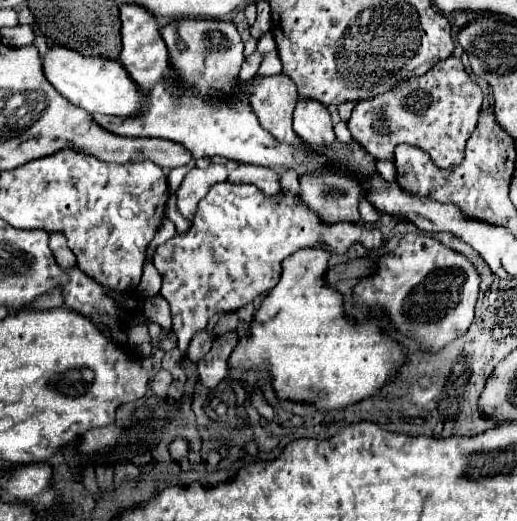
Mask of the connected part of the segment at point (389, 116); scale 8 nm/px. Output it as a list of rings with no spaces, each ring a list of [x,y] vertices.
[[[448,57],[414,81],[402,81],[378,97],[358,101],[350,117],[350,133],[374,159],[392,159],[394,147],[408,143],[426,151],[438,167],[450,169],[464,157],[464,145],[476,129],[480,107],[480,87],[464,71],[460,59]]]

